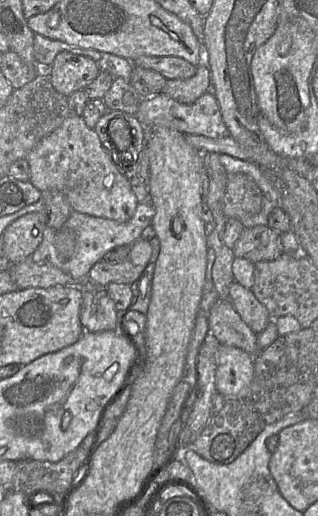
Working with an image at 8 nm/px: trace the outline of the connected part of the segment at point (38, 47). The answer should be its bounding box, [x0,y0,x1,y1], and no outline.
[34,34,102,69]

